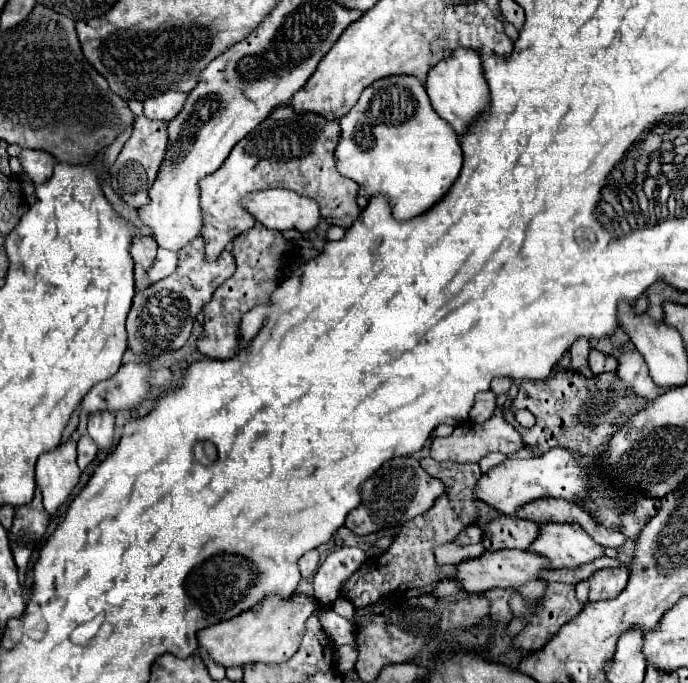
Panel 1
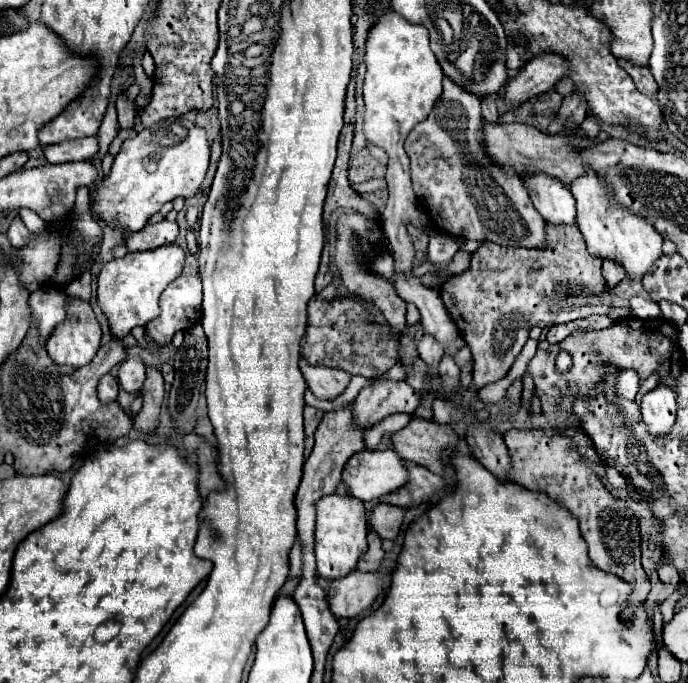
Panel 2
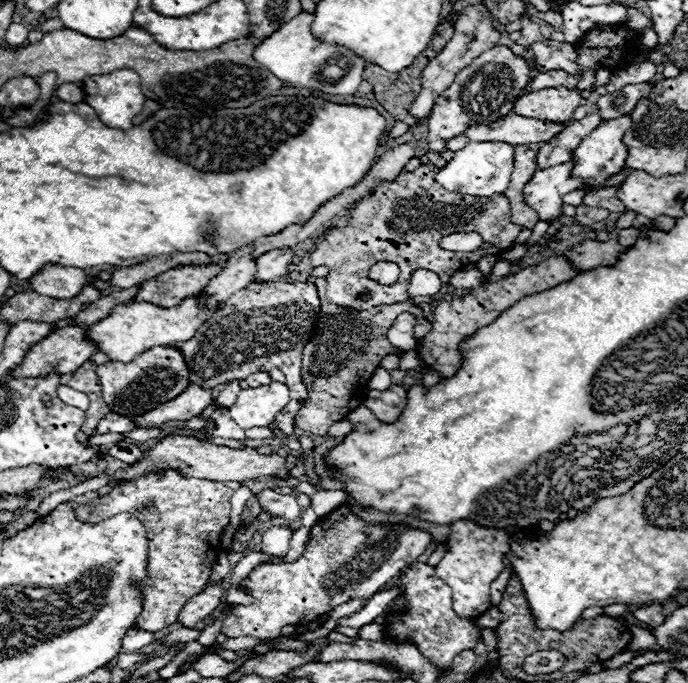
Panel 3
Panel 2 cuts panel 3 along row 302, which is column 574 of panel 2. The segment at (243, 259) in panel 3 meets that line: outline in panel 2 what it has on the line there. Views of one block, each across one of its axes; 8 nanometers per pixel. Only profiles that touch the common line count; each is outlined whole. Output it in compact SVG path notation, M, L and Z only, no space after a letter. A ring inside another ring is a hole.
M522 176L534 208L552 224L576 224L574 196L550 176Z

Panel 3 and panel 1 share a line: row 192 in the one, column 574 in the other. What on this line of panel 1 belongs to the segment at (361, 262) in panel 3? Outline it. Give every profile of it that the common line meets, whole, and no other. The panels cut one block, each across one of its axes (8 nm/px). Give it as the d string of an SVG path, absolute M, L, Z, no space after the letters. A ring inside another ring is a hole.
M568 368L554 372L546 380L522 382L516 400L504 412L504 418L520 432L524 446L534 456L542 456L550 448L558 446L574 452L580 462L592 462L594 456L602 452L602 446L610 440L610 436L614 436L630 416L644 410L648 404L650 400L640 396L632 398L632 390L618 378L616 372L586 376ZM518 408L526 408L536 416L536 424L532 428L524 428L516 422L514 412Z

